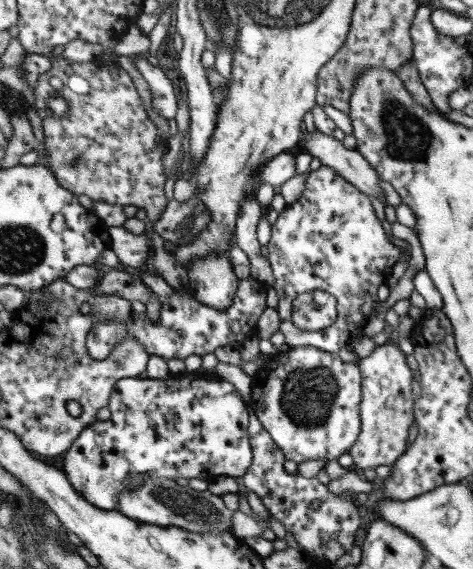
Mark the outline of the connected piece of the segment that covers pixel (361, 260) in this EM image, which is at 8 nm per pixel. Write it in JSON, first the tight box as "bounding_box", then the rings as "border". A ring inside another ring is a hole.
{"bounding_box":[268,166,403,354],"border":[[[320,166],[311,174],[306,182],[306,189],[298,201],[286,206],[273,224],[273,234],[268,247],[268,258],[273,267],[274,284],[279,299],[277,311],[282,319],[281,333],[285,343],[290,348],[309,346],[337,354],[342,348],[360,339],[364,333],[364,323],[376,315],[378,291],[380,285],[392,277],[392,271],[402,257],[403,248],[394,245],[386,229],[382,227],[382,220],[376,217],[374,205],[368,194],[361,192],[353,183],[346,181],[333,167]],[[322,290],[338,299],[339,317],[332,326],[319,328],[301,328],[292,321],[294,299],[301,294]]]}

